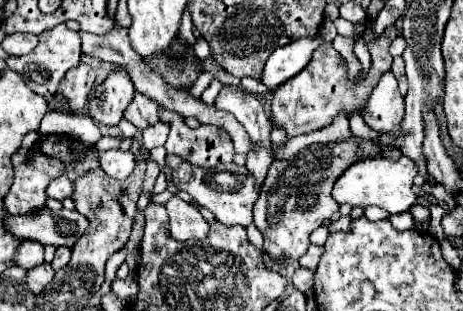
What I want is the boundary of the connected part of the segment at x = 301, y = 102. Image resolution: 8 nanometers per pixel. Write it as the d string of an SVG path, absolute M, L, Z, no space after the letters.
M367 20L367 30L365 30L365 42L367 42L371 58L373 58L367 78L361 84L349 82L347 80L347 64L343 62L339 52L331 44L319 46L317 52L313 52L313 58L309 60L305 70L299 72L297 76L293 76L293 80L289 80L289 84L281 84L281 88L277 88L277 92L273 92L273 104L271 104L273 126L283 128L287 132L287 136L293 138L293 136L307 134L307 132L313 132L317 128L331 124L335 114L341 110L345 110L347 114L351 114L353 110L359 110L359 112L363 110L365 98L369 96L369 88L373 88L373 84L377 84L377 76L391 70L393 56L389 54L389 46L397 36L395 28L389 28L389 32L385 32L385 36L381 36L381 40L369 40L369 24L373 24L373 20Z

